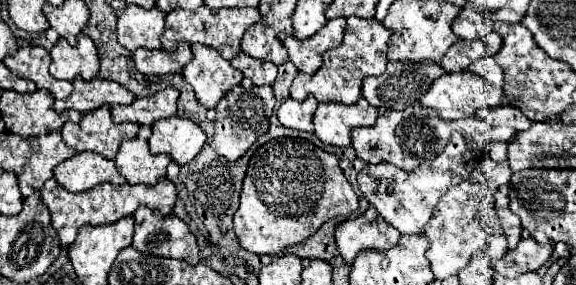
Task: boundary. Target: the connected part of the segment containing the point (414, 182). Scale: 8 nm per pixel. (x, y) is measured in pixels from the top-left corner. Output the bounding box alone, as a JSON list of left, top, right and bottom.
[357,132,485,234]

